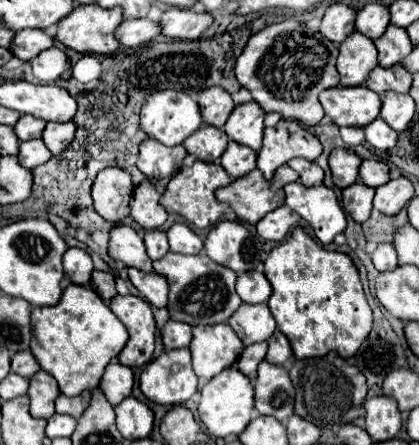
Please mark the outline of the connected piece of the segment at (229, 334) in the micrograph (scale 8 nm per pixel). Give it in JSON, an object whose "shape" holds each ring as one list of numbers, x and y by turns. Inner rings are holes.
{"shape":[[230,325,194,329,194,337,190,343,194,373,198,377,212,379,214,375,230,367,242,353,242,349,244,345]]}

